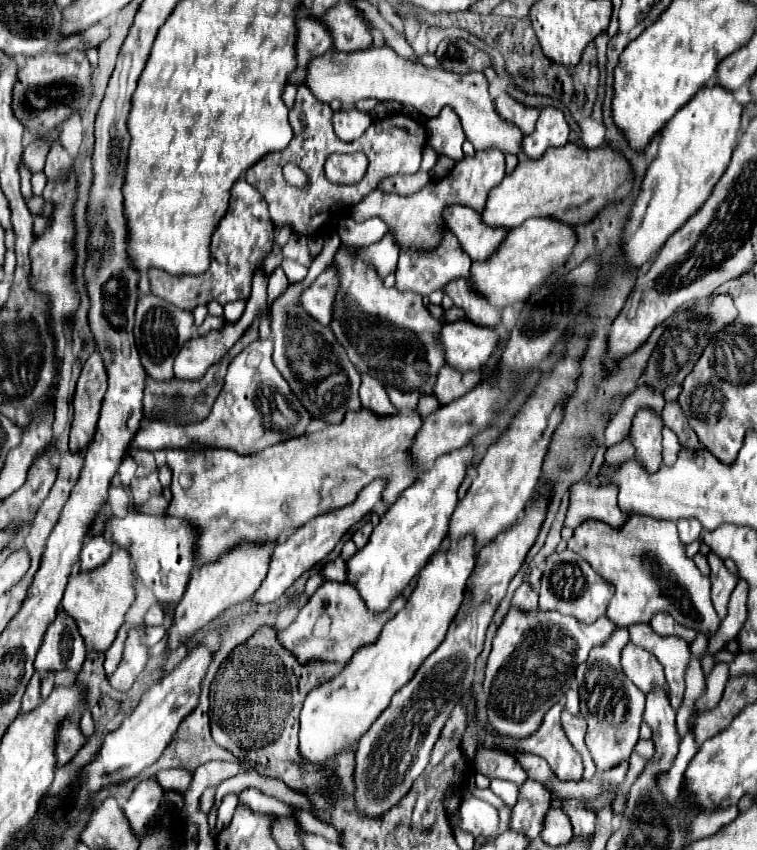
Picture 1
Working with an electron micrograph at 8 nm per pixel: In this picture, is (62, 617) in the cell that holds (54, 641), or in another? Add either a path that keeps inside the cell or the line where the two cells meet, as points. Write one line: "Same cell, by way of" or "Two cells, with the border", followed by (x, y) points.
Same cell, by way of (55, 630)

